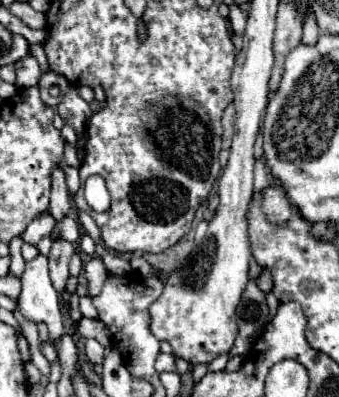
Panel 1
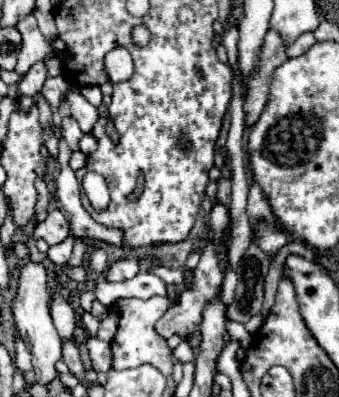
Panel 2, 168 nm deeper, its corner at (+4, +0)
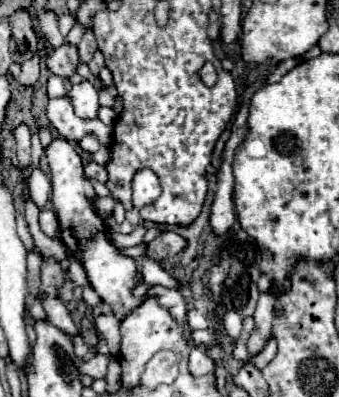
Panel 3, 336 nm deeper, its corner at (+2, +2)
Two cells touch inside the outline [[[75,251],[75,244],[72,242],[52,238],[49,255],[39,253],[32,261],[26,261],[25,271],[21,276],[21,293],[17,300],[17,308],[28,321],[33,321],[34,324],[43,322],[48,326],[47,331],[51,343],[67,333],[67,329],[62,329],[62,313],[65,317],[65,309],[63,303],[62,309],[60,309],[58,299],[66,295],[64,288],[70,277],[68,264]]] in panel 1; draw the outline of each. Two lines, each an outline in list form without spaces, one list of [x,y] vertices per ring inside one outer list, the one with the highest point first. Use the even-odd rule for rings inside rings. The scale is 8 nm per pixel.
[[[52,238],[49,255],[49,273],[51,281],[60,296],[66,295],[64,290],[69,279],[68,264],[75,253],[75,244],[61,238]]]
[[[39,253],[32,261],[26,261],[24,274],[21,276],[21,293],[17,300],[17,308],[28,321],[33,321],[34,324],[43,322],[48,326],[47,331],[51,343],[67,333],[67,329],[62,329],[62,313],[65,317],[65,309],[63,303],[62,309],[60,309],[58,299],[61,299],[61,296],[56,292],[50,278],[49,259],[43,253]]]

